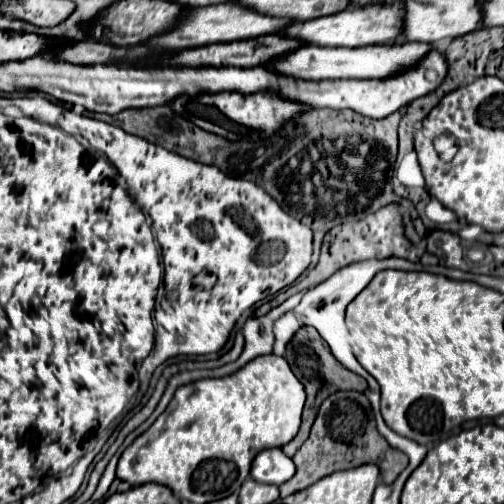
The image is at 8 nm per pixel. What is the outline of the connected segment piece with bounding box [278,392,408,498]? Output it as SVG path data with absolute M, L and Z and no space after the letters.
M334 392L332 396L328 396L318 410L308 440L298 448L292 460L296 464L296 476L278 486L280 498L296 494L312 486L316 480L338 470L350 470L362 464L376 464L380 468L382 482L390 484L408 466L408 456L400 450L390 448L374 428L374 414L368 398L362 392Z

